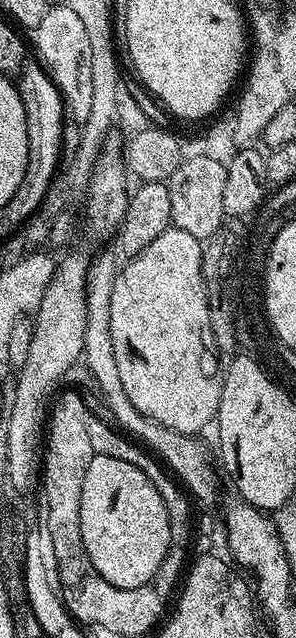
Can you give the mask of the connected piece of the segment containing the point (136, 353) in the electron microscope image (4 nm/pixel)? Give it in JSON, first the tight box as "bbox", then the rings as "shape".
{"bbox":[109,226,223,434],"shape":[[[174,226],[118,269],[109,318],[125,394],[141,414],[178,432],[199,434],[219,415],[223,378],[203,281],[204,245]]]}

